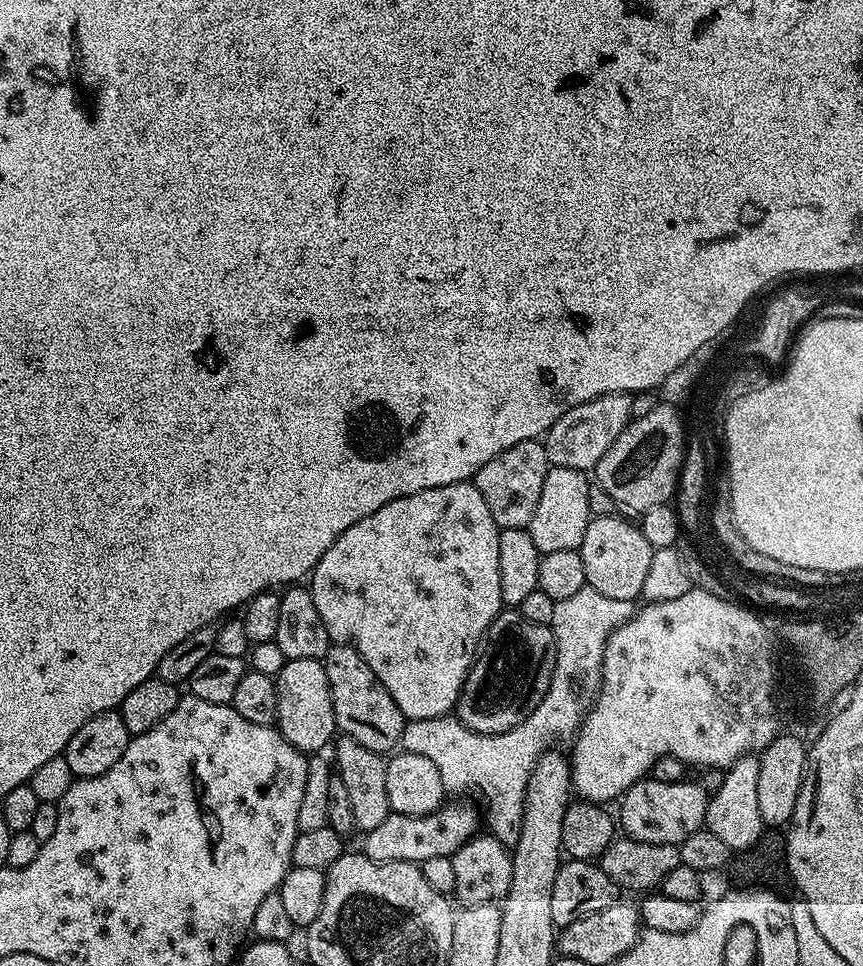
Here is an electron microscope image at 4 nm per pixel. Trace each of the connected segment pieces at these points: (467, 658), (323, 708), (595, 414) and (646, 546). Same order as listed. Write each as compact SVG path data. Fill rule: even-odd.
M465 482L438 486L430 490L422 490L418 494L410 494L406 498L398 498L362 518L362 522L354 522L350 530L346 530L322 554L310 573L310 591L314 598L314 607L322 617L322 626L326 626L326 634L332 644L349 644L374 670L378 682L390 690L390 698L398 702L398 710L402 710L405 721L421 720L422 718L438 718L447 716L455 709L464 679L472 669L472 662L483 641L485 632L494 622L494 618L505 607L502 598L502 582L498 582L498 534L501 528L494 522L494 514L490 514L490 506L486 506L486 498L478 494L475 483Z
M310 658L285 660L282 670L274 679L278 696L275 727L284 735L286 742L305 754L319 753L328 743L329 747L338 729L330 698L330 682L326 682L323 663Z
M627 392L602 394L590 402L582 402L582 406L574 406L574 410L566 410L566 414L562 414L562 418L558 418L558 422L554 422L542 437L549 465L583 473L595 469L602 454L614 446L618 434L622 434L629 422L631 402L622 402L627 396Z
M592 516L578 551L582 558L582 570L586 570L587 587L598 590L598 594L605 598L618 598L618 602L636 602L641 599L640 591L654 549L650 542L646 542L646 534L642 534L639 523L632 521L631 524L622 516Z

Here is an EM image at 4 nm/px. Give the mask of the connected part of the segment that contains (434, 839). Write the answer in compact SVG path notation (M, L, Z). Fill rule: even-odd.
M445 803L428 816L397 816L389 814L386 822L374 830L370 830L363 837L363 855L370 859L382 862L391 860L404 860L407 864L416 864L426 858L439 856L453 856L467 840L477 835L482 820L476 817L476 812L468 804Z

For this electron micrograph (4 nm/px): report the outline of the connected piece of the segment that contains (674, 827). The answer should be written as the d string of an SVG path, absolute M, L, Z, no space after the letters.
M651 778L639 780L626 790L618 801L618 824L629 840L651 844L679 844L690 834L704 827L704 815L708 809L709 793L700 784L691 784L685 778L678 782L658 782Z

